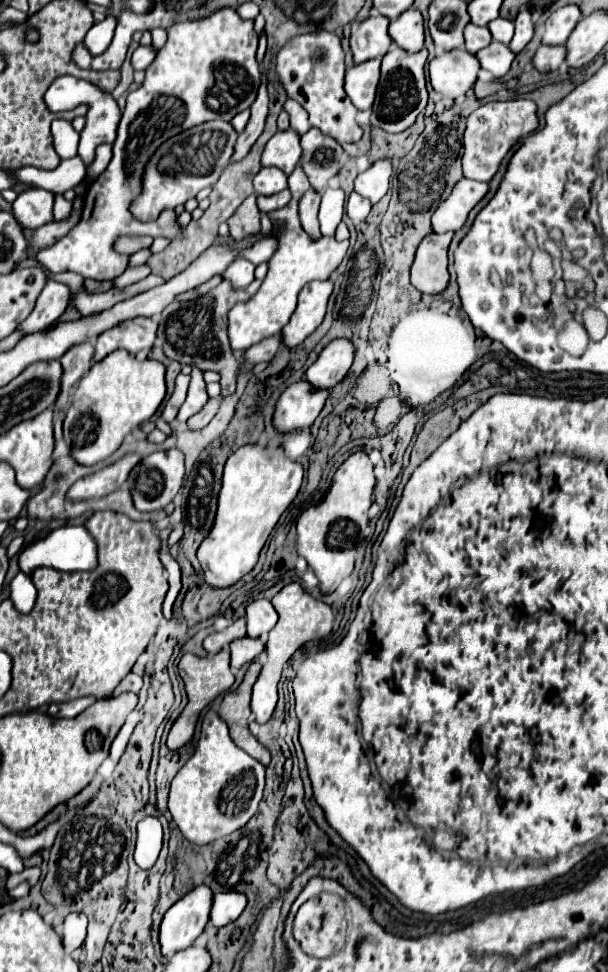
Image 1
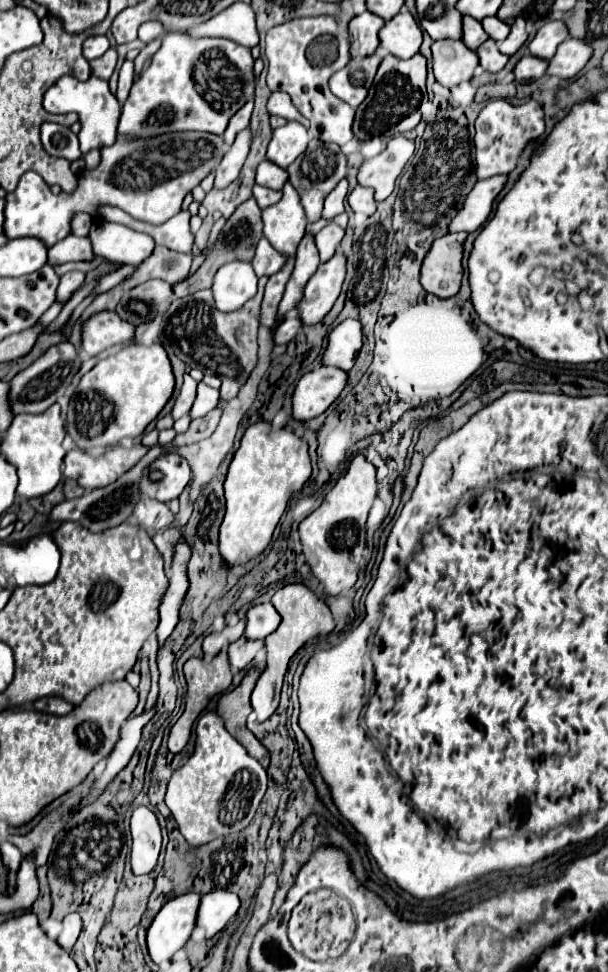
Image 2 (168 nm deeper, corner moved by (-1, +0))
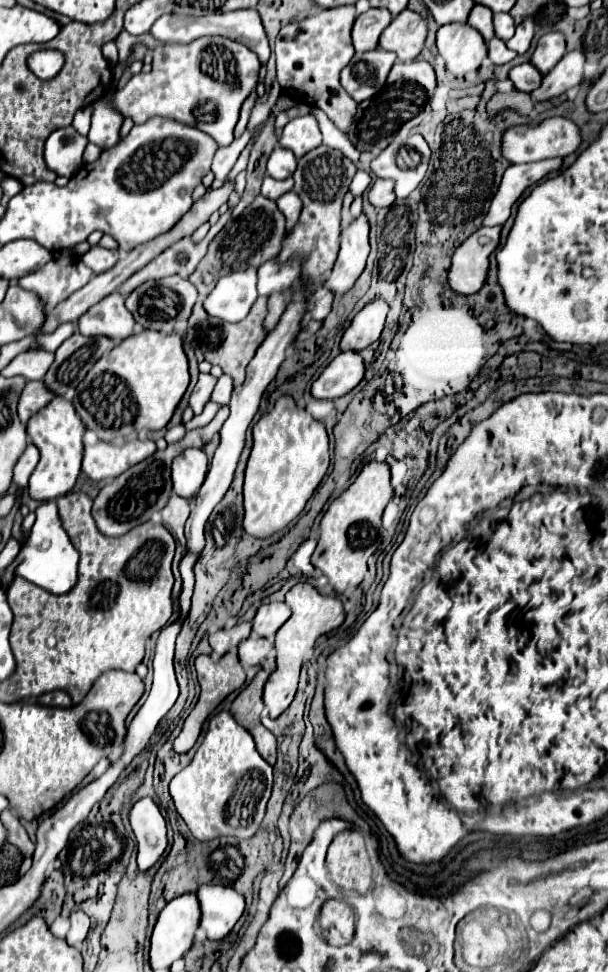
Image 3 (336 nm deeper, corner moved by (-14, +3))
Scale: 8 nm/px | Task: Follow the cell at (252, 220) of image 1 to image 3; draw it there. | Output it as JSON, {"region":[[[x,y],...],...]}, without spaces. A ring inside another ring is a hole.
{"region":[[[258,195],[252,205],[248,205],[244,209],[244,213],[226,223],[224,229],[214,237],[214,241],[208,247],[206,257],[200,261],[200,265],[196,267],[196,273],[190,277],[192,285],[196,285],[198,293],[202,297],[206,297],[214,285],[218,283],[220,277],[238,271],[238,269],[246,269],[248,265],[256,265],[260,267],[264,261],[276,257],[282,249],[282,241],[284,241],[284,215],[280,213],[280,209],[276,207],[274,201]]]}

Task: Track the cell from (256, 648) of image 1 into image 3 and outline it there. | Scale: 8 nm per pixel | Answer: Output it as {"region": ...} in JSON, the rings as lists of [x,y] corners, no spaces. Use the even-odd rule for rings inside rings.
{"region":[[[250,635],[246,641],[240,643],[240,663],[244,667],[258,665],[272,651],[272,647],[274,647],[274,643],[270,639]]]}

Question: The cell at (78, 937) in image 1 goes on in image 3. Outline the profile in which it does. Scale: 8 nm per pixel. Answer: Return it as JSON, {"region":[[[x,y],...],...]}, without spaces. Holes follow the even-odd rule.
{"region":[[[74,911],[70,915],[70,923],[72,923],[72,927],[70,927],[68,935],[66,935],[66,943],[72,945],[72,947],[78,947],[88,935],[90,919],[88,919],[88,915],[84,911]]]}

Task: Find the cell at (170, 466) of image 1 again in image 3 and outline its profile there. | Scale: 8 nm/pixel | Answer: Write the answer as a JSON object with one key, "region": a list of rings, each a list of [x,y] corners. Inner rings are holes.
{"region":[[[184,449],[172,463],[172,489],[180,497],[194,497],[204,483],[208,459],[202,449]]]}

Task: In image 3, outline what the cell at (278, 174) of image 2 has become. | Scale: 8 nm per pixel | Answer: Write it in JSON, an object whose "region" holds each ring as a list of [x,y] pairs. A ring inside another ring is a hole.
{"region":[[[280,145],[272,151],[268,159],[268,175],[272,179],[288,179],[296,171],[296,157],[288,149],[280,149]]]}

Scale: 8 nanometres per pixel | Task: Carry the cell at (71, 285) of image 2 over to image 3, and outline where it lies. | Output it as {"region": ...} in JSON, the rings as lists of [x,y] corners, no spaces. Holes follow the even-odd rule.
{"region":[[[96,245],[88,253],[82,255],[82,263],[86,267],[90,267],[94,271],[94,275],[98,275],[98,273],[104,273],[110,267],[114,267],[116,261],[118,261],[118,257],[120,257],[118,249],[104,249],[104,247]]]}

